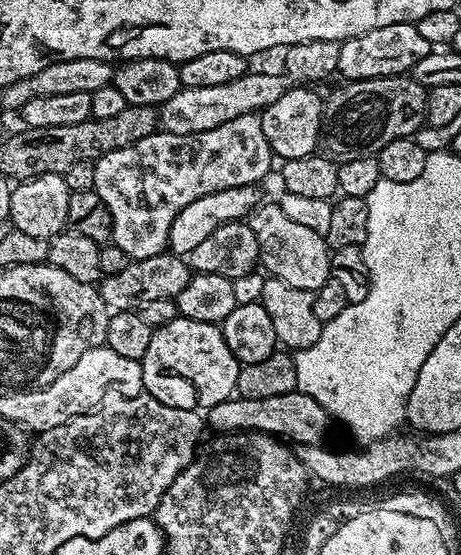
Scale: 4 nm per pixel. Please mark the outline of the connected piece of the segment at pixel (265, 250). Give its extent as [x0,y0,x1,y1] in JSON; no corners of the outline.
[249,201,333,292]

